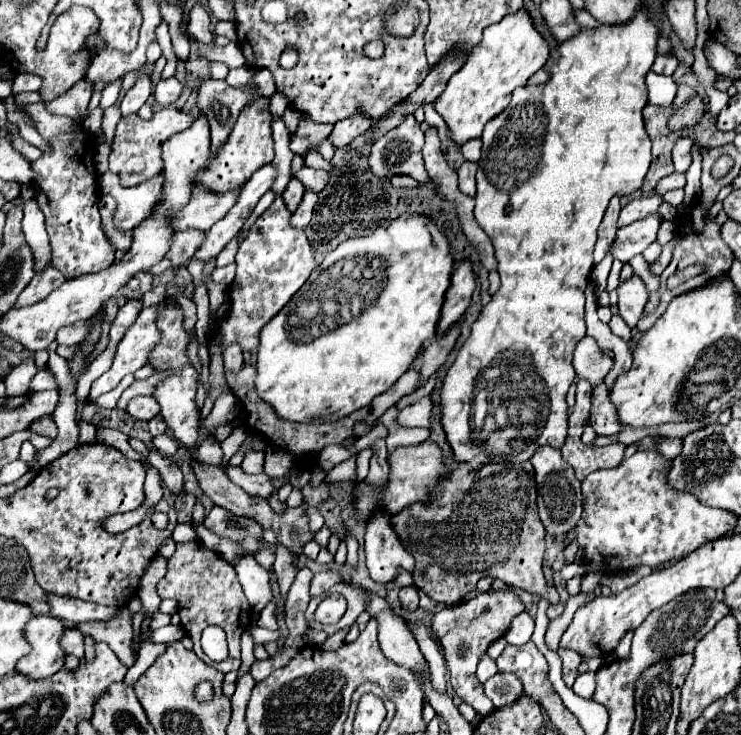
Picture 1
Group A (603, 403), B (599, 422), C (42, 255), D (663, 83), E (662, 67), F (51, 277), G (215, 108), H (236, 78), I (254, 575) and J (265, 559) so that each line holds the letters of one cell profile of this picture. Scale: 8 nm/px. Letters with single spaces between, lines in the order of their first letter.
A B
C
D
E
F
G
H
I
J

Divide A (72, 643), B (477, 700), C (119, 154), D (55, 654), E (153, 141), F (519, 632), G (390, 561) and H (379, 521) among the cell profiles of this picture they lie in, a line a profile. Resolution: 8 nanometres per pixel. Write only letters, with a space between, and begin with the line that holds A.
A
B
C E
D
F
G H

